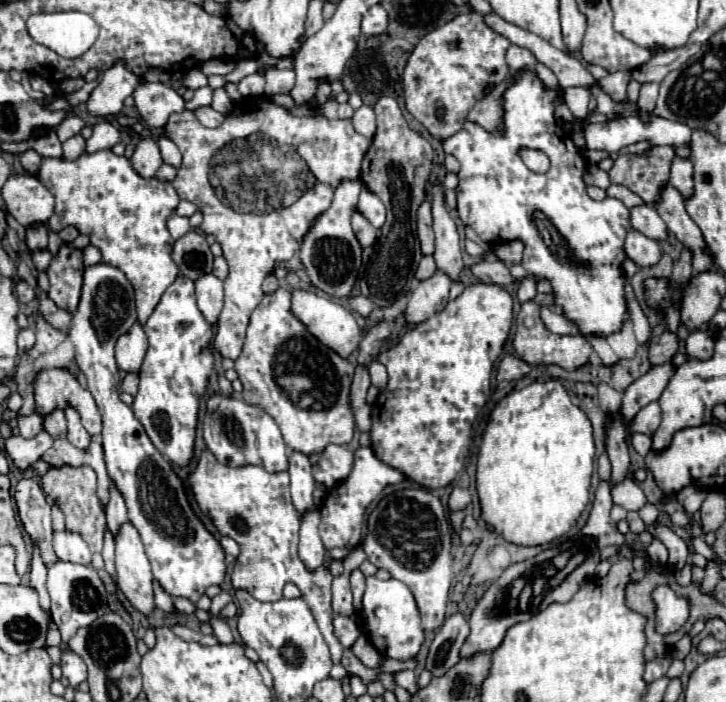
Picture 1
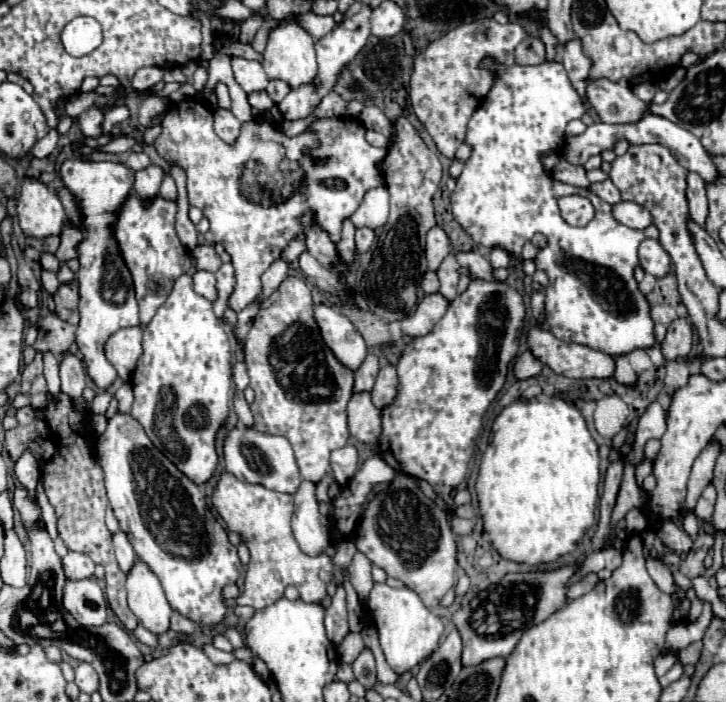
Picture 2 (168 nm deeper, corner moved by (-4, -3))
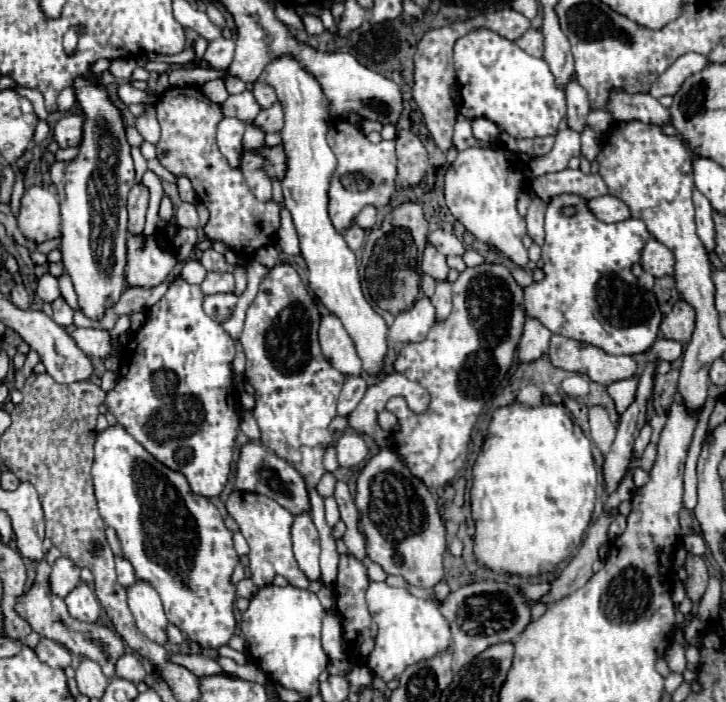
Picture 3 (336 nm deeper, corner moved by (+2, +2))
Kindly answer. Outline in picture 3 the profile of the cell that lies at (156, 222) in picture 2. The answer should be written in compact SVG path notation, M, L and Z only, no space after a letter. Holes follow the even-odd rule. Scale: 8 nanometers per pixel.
M142 235L128 237L128 285L156 287L168 279L176 265L176 255L160 247L156 237L142 241Z

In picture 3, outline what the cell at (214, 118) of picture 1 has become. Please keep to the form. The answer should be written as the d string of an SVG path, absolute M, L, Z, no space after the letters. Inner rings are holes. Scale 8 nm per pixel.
M224 117L218 125L218 147L222 155L228 159L230 167L240 167L242 157L242 135L244 135L244 123L232 117Z

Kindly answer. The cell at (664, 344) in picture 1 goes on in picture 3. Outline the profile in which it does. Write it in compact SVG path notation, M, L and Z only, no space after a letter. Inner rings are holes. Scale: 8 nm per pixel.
M684 299L674 303L674 309L670 315L664 317L662 325L660 325L660 333L668 339L674 339L682 345L686 345L692 337L696 325L696 313L692 309L692 305L688 305Z

